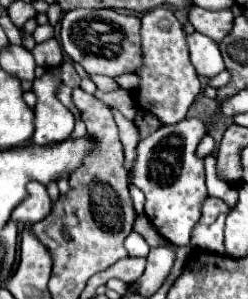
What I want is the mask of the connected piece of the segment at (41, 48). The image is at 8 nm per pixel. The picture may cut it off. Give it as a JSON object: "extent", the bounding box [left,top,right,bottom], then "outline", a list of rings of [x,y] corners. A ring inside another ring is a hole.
{"extent":[31,38,61,66],"outline":[[[51,38],[51,40],[45,40],[41,44],[37,44],[31,54],[35,56],[35,62],[41,66],[41,62],[59,62],[57,58],[61,58],[61,44]]]}

